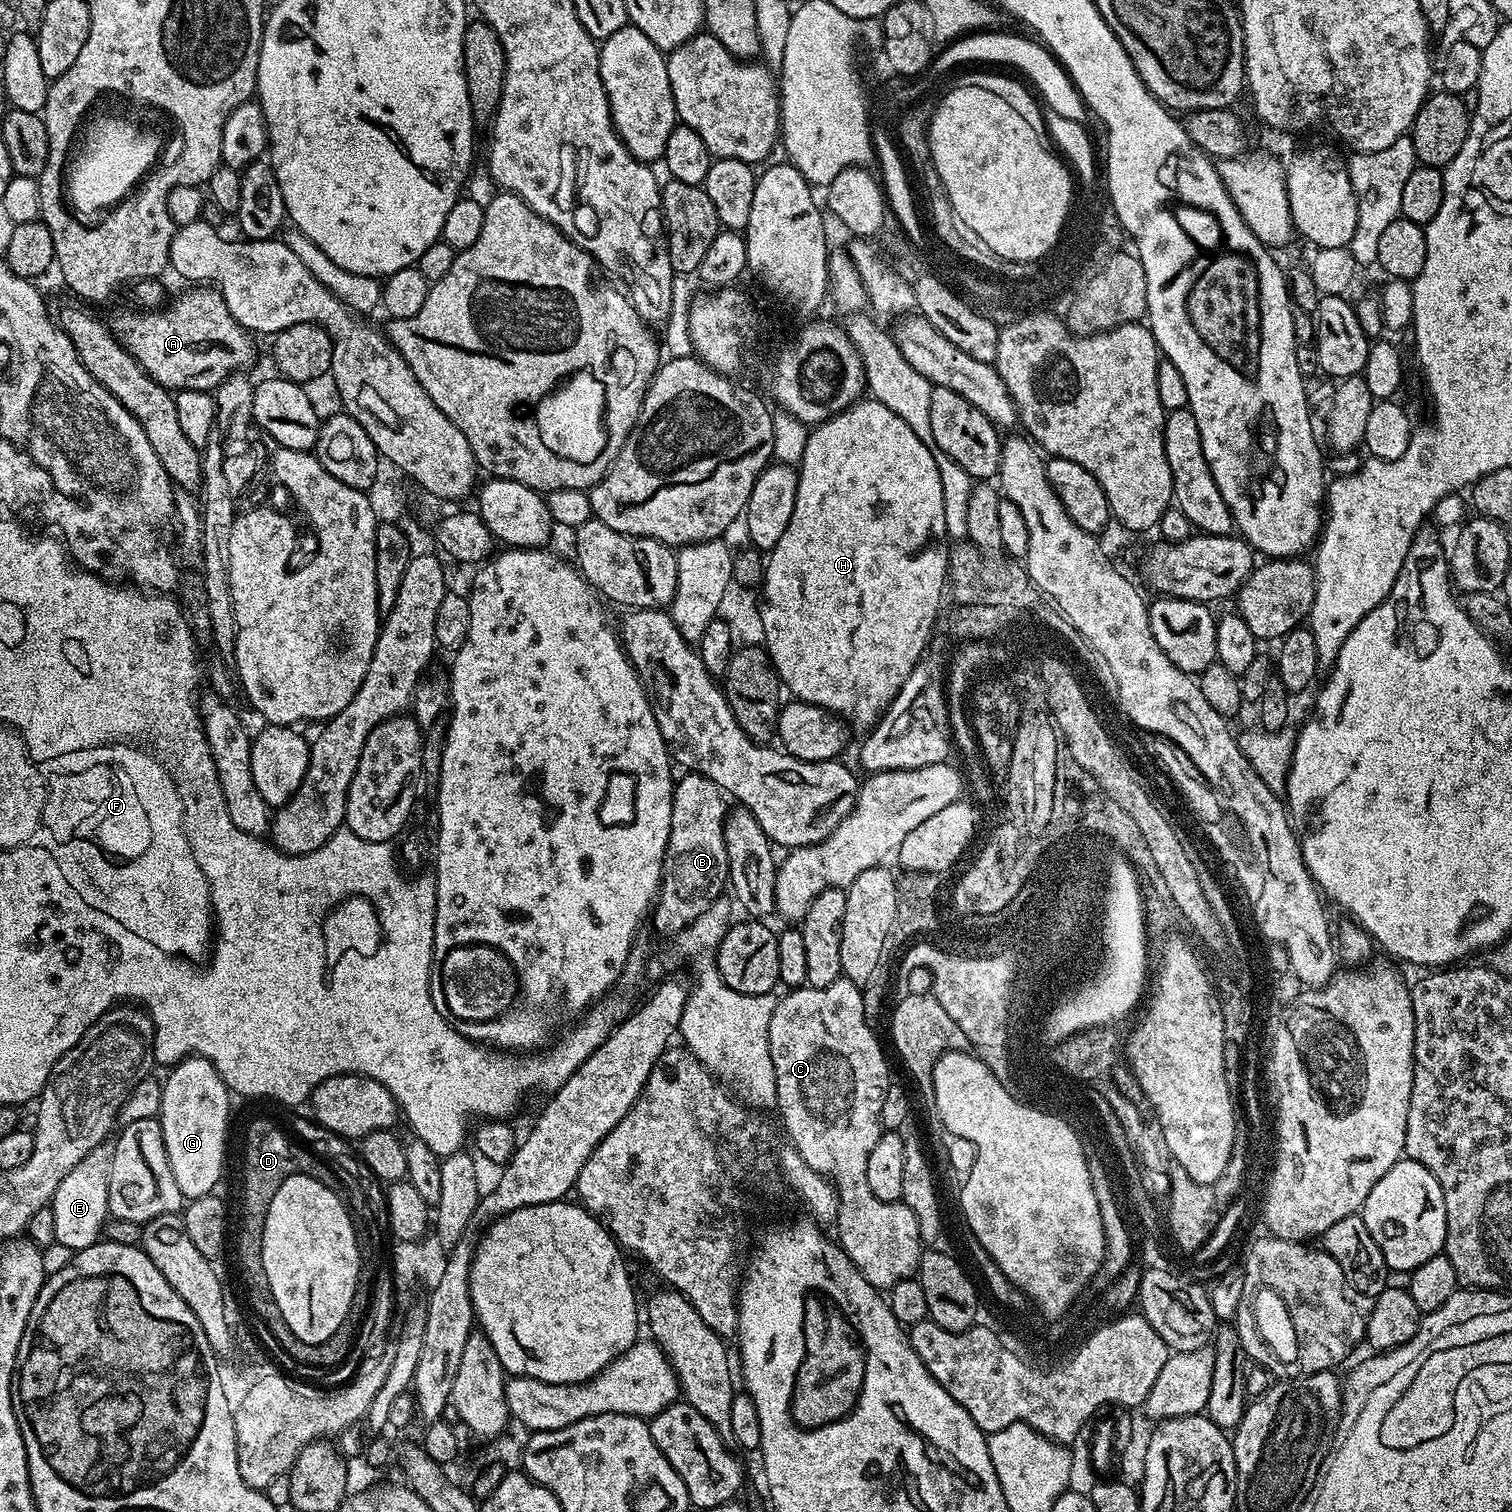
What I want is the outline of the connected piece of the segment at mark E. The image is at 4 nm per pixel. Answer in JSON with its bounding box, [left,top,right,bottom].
[50,1159,109,1250]

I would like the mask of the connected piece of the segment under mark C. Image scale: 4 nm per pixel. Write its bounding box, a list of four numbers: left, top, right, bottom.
[768,978,922,1290]

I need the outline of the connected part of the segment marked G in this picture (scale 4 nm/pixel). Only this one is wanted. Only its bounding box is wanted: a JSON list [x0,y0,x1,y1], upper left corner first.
[158,1055,232,1201]

